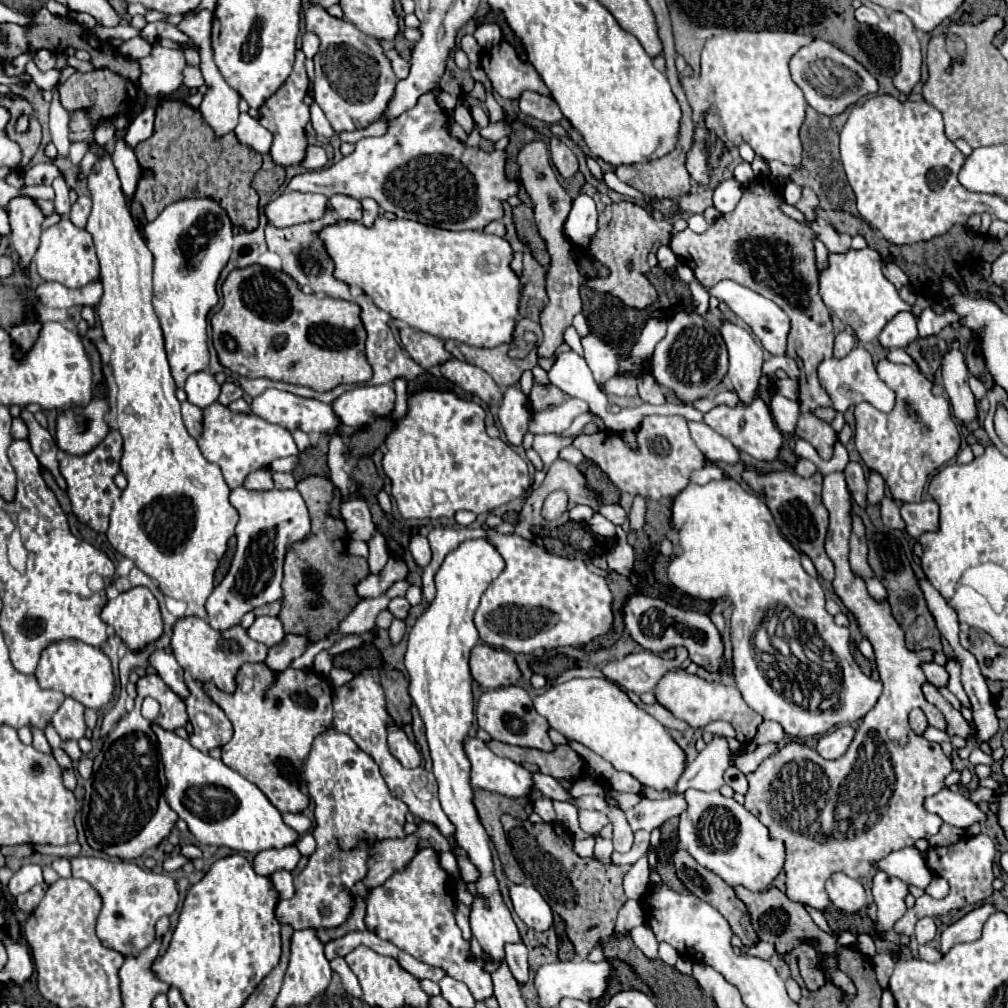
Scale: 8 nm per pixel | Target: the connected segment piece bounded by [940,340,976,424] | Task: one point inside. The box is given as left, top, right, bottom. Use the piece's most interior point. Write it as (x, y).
(954, 372)

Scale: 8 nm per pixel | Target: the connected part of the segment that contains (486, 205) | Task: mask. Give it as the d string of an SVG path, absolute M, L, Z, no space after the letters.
M426 94L418 100L414 108L406 110L396 120L392 120L384 136L358 140L356 150L350 156L344 156L330 168L294 176L288 182L288 188L298 192L318 192L328 198L332 194L346 194L356 200L368 196L378 202L382 212L392 212L398 218L408 218L446 230L482 230L488 222L502 218L502 200L518 192L518 184L508 182L504 178L504 164L506 164L504 152L486 154L480 148L464 148L458 140L454 140L448 134L444 110L436 104L434 94Z

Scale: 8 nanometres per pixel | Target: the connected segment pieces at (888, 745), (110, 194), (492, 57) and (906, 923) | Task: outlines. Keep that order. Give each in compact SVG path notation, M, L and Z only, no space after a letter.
M842 472L824 476L822 502L830 512L826 552L836 566L832 584L846 608L856 616L862 634L874 646L884 692L876 706L862 718L842 758L824 760L812 748L790 742L762 760L754 772L746 774L748 794L744 802L744 808L768 826L770 836L786 844L784 872L788 898L806 902L818 910L824 910L830 902L824 882L832 872L846 872L850 878L868 876L872 862L894 850L912 846L920 838L930 838L940 830L942 818L926 812L922 802L928 794L936 794L946 786L944 780L952 770L952 762L940 744L928 742L908 726L908 712L912 708L926 710L930 724L946 722L942 712L926 702L922 694L926 676L920 662L932 660L932 652L924 650L924 656L920 656L906 648L904 632L896 624L888 602L870 598L864 580L848 566L852 500Z
M78 108L70 112L68 122L68 136L70 142L86 142L88 150L98 156L98 162L88 174L88 190L92 196L92 214L88 218L86 230L94 238L96 254L100 260L102 270L102 286L104 294L98 302L98 316L102 322L104 338L112 348L110 366L118 386L118 432L124 440L124 452L120 458L120 470L128 480L128 486L122 490L120 498L114 502L110 512L110 526L108 526L108 540L110 544L126 558L130 558L144 574L158 582L158 588L164 596L174 600L186 602L186 614L206 618L204 604L212 592L214 572L218 568L220 558L228 550L228 540L234 536L234 526L238 522L236 508L228 502L230 488L224 482L220 468L208 462L196 440L186 432L182 416L180 416L180 402L176 398L176 384L168 366L166 350L164 350L164 336L160 334L160 322L154 314L153 298L153 255L146 242L140 238L138 228L130 216L128 198L120 190L120 178L112 164L110 152L106 152L100 144L94 142L94 118L88 108Z
M500 42L488 52L484 52L480 60L486 76L492 82L492 88L502 98L518 98L522 90L534 90L538 94L548 94L548 88L532 68L532 64L524 64L516 50L508 42Z
M986 834L964 836L964 838L960 838L960 842L956 842L952 846L940 846L940 848L934 846L934 848L928 848L928 852L926 852L926 864L928 864L928 868L933 873L948 880L950 894L946 898L942 898L942 900L936 900L936 898L932 898L928 894L920 896L916 900L914 908L906 910L906 914L894 924L894 930L898 934L912 936L918 918L924 918L924 916L944 916L950 910L958 910L962 906L986 900L992 894L992 890L994 890L992 888L992 880L994 880L994 872L992 872L994 856L996 856L994 842Z

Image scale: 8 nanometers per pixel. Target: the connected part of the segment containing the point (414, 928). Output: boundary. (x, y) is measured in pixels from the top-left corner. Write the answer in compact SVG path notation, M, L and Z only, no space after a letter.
M418 850L412 862L404 870L396 870L384 886L368 890L366 898L366 928L378 934L382 940L392 942L400 950L412 954L420 962L442 968L448 976L464 982L476 1000L492 996L492 980L484 970L482 958L472 958L470 942L462 938L462 932L454 920L456 886L448 876L434 850Z

